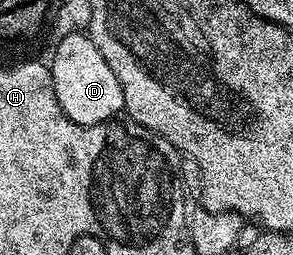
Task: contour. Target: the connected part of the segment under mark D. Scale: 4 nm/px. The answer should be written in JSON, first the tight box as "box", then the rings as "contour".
{"box":[57,32,124,126],"contour":[[[75,32],[64,37],[57,53],[58,87],[60,107],[70,119],[83,126],[99,126],[101,122],[111,122],[124,109],[122,88],[118,84],[118,76],[110,72],[110,64],[102,60],[102,52],[94,44],[87,33]]]}

